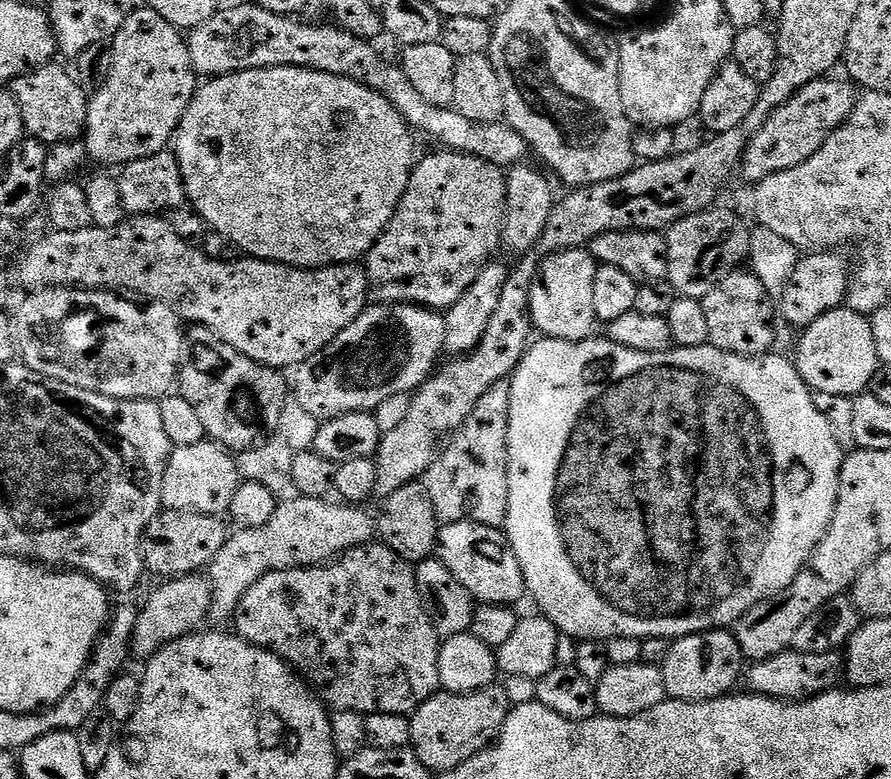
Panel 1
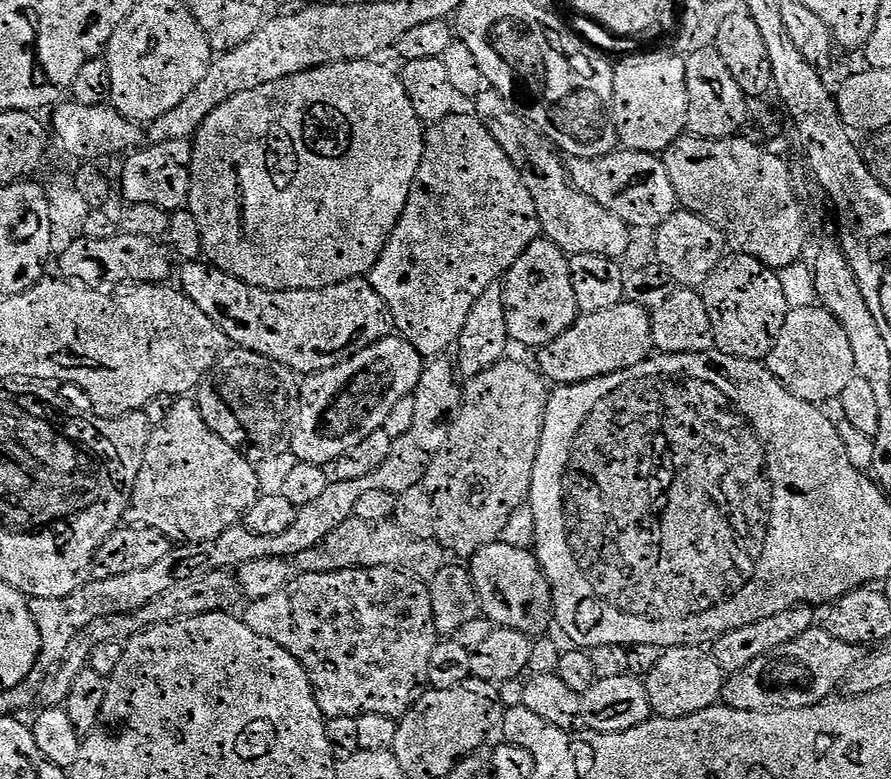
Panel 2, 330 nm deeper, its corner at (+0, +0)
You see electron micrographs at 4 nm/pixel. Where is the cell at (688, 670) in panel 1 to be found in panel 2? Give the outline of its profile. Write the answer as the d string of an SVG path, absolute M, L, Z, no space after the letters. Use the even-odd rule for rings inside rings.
M700 646L669 648L659 653L660 661L644 680L650 694L650 706L657 717L677 720L713 707L721 699L726 673L711 651Z

